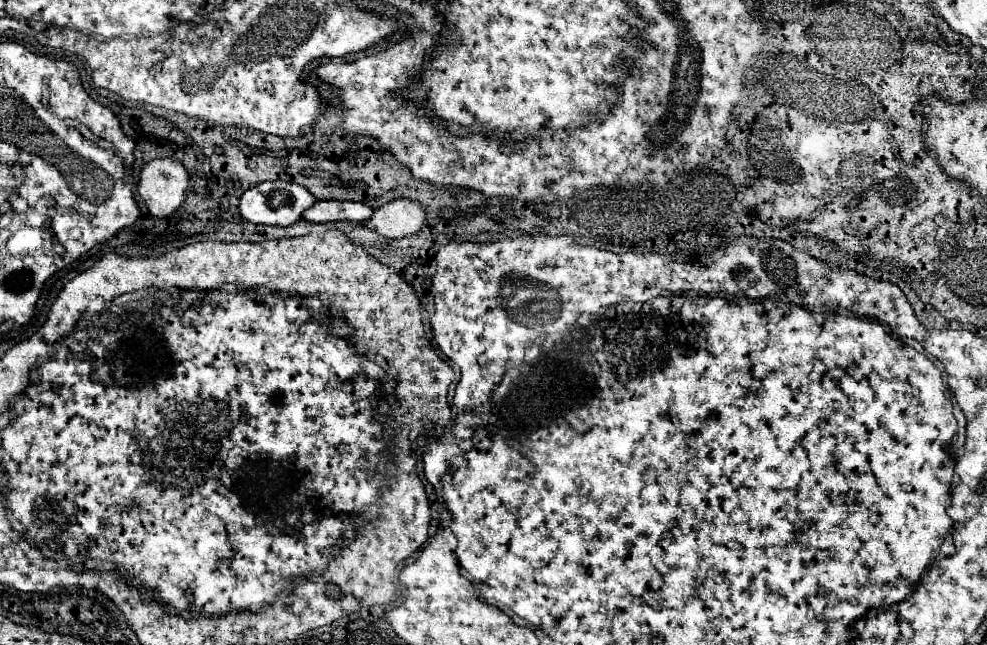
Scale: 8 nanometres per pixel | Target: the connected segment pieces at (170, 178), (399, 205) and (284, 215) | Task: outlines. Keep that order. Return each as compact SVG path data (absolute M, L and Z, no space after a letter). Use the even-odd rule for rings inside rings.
M157 158L143 166L137 192L145 200L149 214L165 218L185 200L189 180L191 178L179 160Z
M393 200L373 212L369 220L363 222L369 230L379 232L385 238L403 238L417 234L425 222L425 210L413 200Z
M273 180L273 182L261 182L261 184L249 188L239 200L239 212L247 222L253 222L253 224L291 226L297 220L301 220L303 210L307 210L315 202L317 202L317 198L303 186L297 186L297 184L285 182L285 180Z

